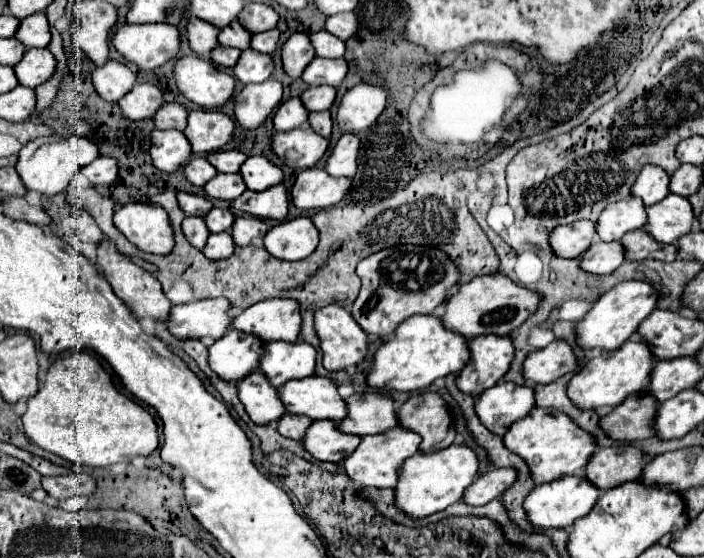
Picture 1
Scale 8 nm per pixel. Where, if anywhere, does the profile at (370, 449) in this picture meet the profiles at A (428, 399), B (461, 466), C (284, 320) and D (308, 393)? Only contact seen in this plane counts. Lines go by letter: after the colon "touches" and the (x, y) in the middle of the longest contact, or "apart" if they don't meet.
A: touches (415, 432)
B: touches (401, 467)
C: apart
D: apart

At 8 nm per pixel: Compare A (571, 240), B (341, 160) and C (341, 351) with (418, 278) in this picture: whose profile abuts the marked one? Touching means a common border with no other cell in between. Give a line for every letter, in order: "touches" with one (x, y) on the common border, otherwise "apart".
A: apart
B: apart
C: touches (359, 324)

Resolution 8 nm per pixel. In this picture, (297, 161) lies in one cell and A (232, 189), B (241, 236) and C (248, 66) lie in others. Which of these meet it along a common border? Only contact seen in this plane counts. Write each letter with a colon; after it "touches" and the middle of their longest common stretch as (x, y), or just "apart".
A: apart
B: apart
C: apart

